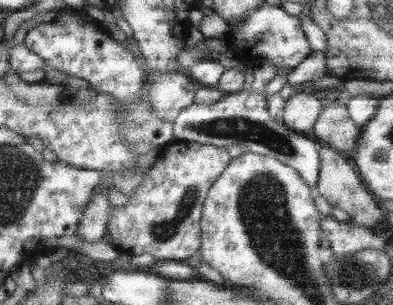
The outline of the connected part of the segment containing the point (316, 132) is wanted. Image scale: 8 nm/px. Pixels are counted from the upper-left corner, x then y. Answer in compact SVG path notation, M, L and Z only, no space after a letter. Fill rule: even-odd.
M336 100L322 108L308 135L333 150L351 154L356 148L360 129L349 117L345 101Z

